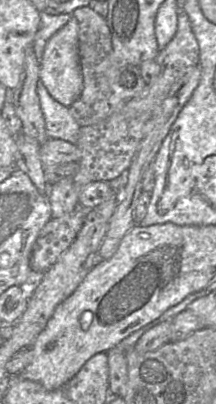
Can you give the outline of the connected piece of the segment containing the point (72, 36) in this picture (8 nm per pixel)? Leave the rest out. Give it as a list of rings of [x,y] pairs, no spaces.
[[[71,17],[68,23],[48,40],[40,61],[40,81],[52,98],[66,107],[69,107],[79,97],[83,89],[83,77],[79,62],[78,31],[78,21]]]

